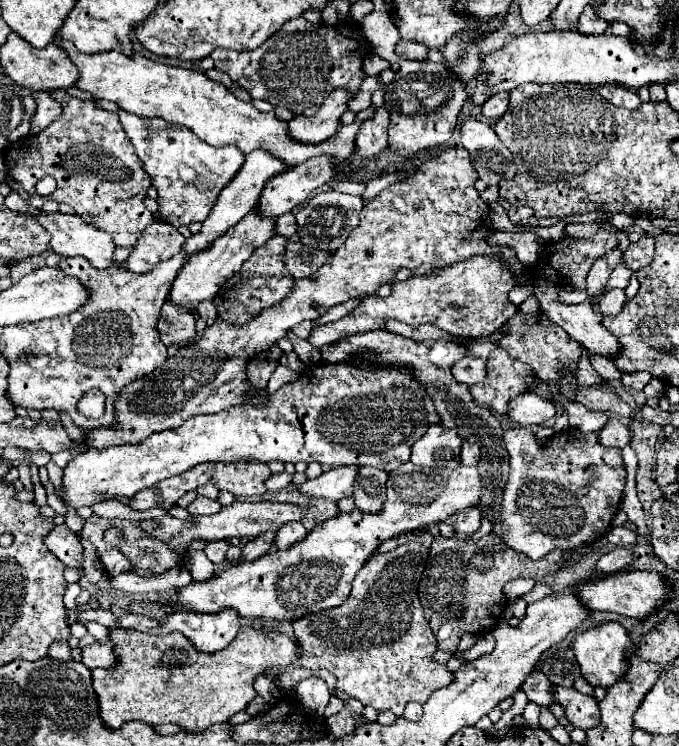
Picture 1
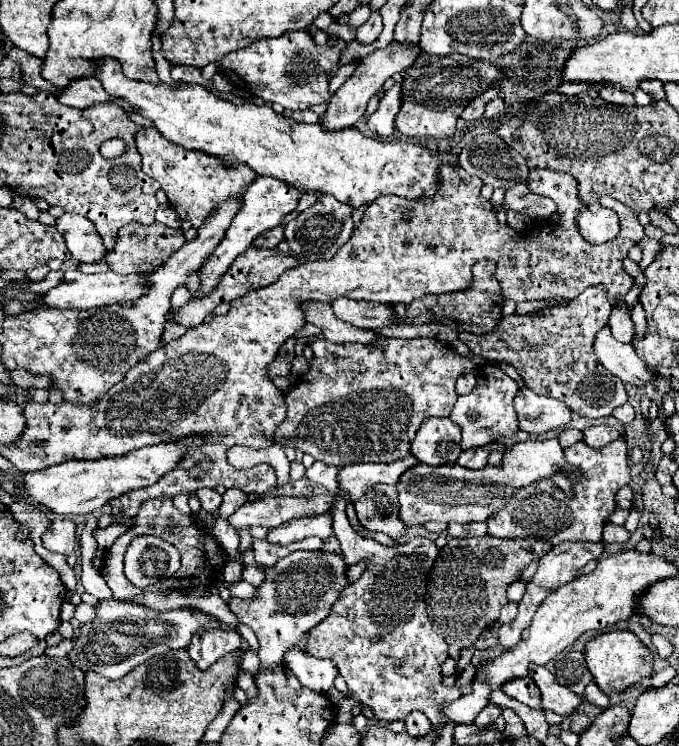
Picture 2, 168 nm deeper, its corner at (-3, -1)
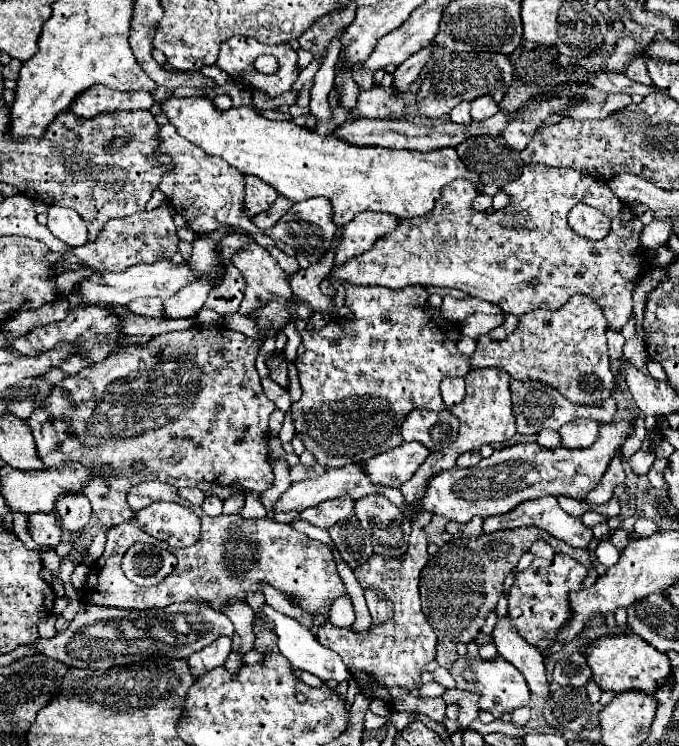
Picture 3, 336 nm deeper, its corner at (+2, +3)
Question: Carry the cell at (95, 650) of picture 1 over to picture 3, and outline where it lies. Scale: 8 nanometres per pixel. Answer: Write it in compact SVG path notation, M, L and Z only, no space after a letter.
M82 603L78 615L72 619L72 623L58 633L52 639L38 637L38 641L28 643L36 653L46 655L50 659L62 661L68 667L78 667L78 669L110 669L116 665L130 665L134 661L142 661L146 657L176 657L176 659L188 659L192 653L212 645L218 637L234 635L234 625L232 621L216 613L214 609L200 605L200 603L174 603L166 609L150 609L150 611L124 611L124 609L106 609L90 603Z

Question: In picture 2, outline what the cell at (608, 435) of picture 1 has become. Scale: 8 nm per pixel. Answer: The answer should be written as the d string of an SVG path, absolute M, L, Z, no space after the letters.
M597 425L597 427L589 427L589 429L583 429L583 435L585 435L585 443L599 449L603 445L609 445L611 441L615 441L619 437L617 429L613 427L607 427L607 425Z

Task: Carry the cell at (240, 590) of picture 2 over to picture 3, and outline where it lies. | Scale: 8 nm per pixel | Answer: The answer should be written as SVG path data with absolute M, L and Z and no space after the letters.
M264 605L264 613L274 623L274 629L276 629L276 635L278 635L278 649L290 661L290 665L294 665L298 669L304 669L304 671L320 677L322 681L338 681L340 683L340 681L350 679L350 671L346 669L342 657L338 657L338 653L334 653L332 649L322 647L316 641L316 637L310 633L310 629L306 629L298 621L274 611L270 605Z

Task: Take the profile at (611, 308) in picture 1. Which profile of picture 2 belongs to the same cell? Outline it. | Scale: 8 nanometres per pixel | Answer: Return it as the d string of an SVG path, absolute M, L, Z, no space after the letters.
M625 299L619 301L619 305L613 305L613 311L609 315L609 327L611 327L611 333L617 341L631 343L631 339L635 335L635 327L633 327L633 321L629 317Z

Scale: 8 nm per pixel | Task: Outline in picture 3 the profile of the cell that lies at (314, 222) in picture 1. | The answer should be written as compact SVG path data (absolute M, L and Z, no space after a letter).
M314 197L314 199L306 199L302 203L294 203L292 209L280 217L280 221L266 231L268 237L276 239L276 241L284 241L288 245L292 245L298 251L298 263L300 269L306 269L314 263L318 263L318 255L320 249L332 243L334 237L334 223L332 223L332 205L328 199L324 197Z

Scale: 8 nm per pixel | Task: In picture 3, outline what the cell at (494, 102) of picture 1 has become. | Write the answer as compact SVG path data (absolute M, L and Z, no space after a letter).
M486 95L486 97L478 97L478 101L472 101L472 119L474 121L482 121L482 119L488 119L492 117L494 113L498 113L498 103Z

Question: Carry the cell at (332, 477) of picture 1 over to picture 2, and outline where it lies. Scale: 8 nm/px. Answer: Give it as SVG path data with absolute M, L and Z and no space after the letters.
M409 455L401 461L393 463L359 463L359 465L347 465L337 475L337 485L347 493L351 501L357 501L367 489L371 489L377 483L397 485L399 475L407 471L409 467L417 465L419 461Z

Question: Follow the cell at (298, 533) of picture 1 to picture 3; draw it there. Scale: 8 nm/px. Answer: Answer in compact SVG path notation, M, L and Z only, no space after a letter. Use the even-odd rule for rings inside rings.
M148 481L138 483L128 493L128 503L132 509L148 507L154 501L174 501L182 506L196 511L202 519L202 539L186 549L174 549L178 557L176 569L154 587L138 587L126 579L120 569L122 555L134 543L149 543L161 545L157 539L152 539L148 533L136 529L134 521L116 525L108 531L108 541L104 555L90 567L90 575L86 585L82 587L82 601L92 605L106 605L118 609L158 609L168 607L178 601L194 601L206 603L212 609L220 611L232 601L246 601L248 593L262 593L260 583L268 583L280 593L284 593L296 607L312 613L324 615L332 603L346 593L344 583L336 571L336 561L328 545L306 537L304 533L292 529L288 523L276 523L274 519L244 519L240 515L218 515L208 517L200 507L184 501L176 493L178 489L168 483ZM206 553L206 555L204 555ZM204 555L204 557L200 557Z

